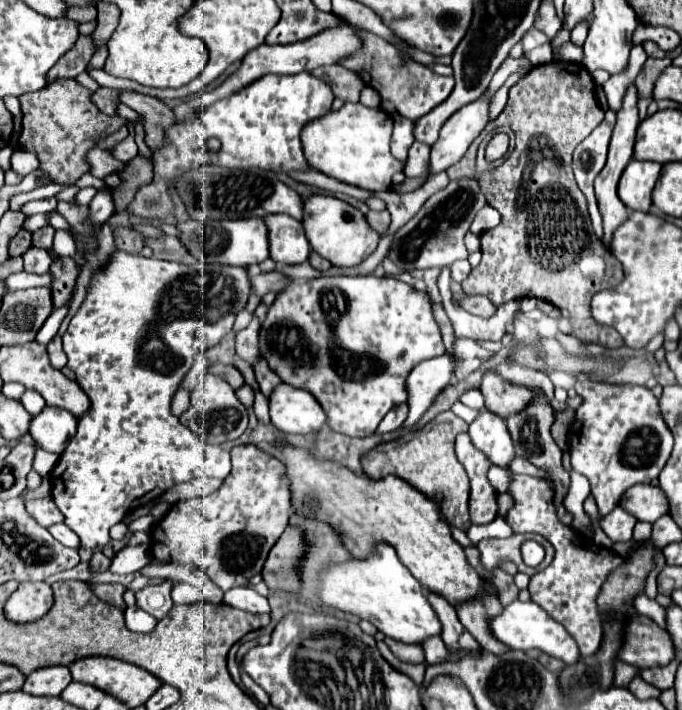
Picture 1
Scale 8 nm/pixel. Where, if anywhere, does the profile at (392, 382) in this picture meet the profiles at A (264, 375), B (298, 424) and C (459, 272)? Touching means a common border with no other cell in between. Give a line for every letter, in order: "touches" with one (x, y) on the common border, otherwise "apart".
A: touches (270, 367)
B: touches (311, 395)
C: apart

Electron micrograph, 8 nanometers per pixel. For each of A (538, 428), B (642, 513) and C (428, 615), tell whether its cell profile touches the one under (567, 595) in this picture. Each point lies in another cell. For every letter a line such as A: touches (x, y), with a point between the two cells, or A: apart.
A: touches (555, 504)
B: apart
C: apart

